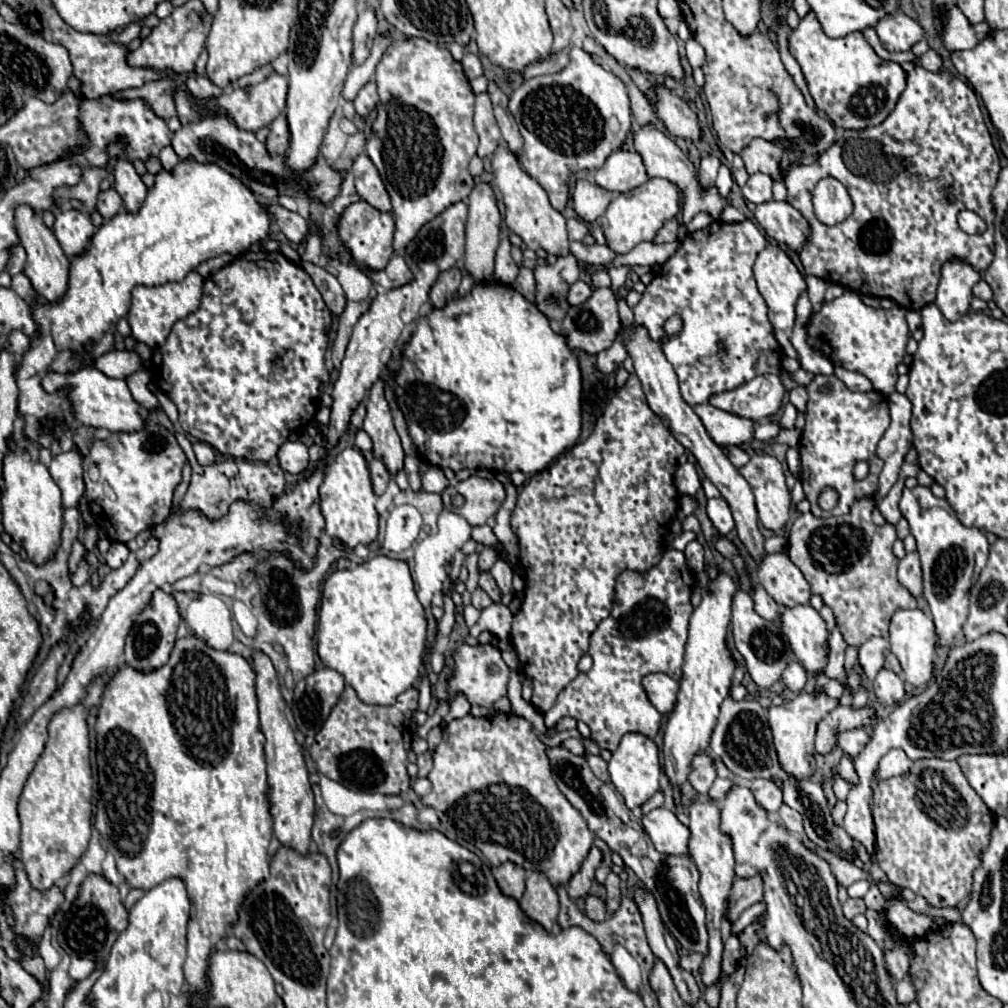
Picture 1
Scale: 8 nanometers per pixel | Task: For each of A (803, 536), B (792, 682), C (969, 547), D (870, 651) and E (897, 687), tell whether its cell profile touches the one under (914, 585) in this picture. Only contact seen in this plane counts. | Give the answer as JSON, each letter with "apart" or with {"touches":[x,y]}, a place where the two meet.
{"A":{"touches":[902,584]},"B":"apart","C":{"touches":[922,573]},"D":"apart","E":"apart"}

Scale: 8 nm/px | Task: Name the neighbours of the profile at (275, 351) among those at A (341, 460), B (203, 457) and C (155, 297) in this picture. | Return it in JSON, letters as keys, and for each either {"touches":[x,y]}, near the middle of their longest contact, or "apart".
{"A":"apart","B":{"touches":[208,444]},"C":{"touches":[182,318]}}

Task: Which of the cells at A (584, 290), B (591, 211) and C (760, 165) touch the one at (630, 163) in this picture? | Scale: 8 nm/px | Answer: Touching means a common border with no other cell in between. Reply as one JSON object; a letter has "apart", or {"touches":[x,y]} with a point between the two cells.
{"A":"apart","B":{"touches":[606,189]},"C":"apart"}

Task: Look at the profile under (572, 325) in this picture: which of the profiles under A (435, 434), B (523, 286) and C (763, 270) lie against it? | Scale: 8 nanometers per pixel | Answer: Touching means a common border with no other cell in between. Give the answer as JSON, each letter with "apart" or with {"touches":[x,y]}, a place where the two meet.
{"A":{"touches":[566,342]},"B":"apart","C":"apart"}

